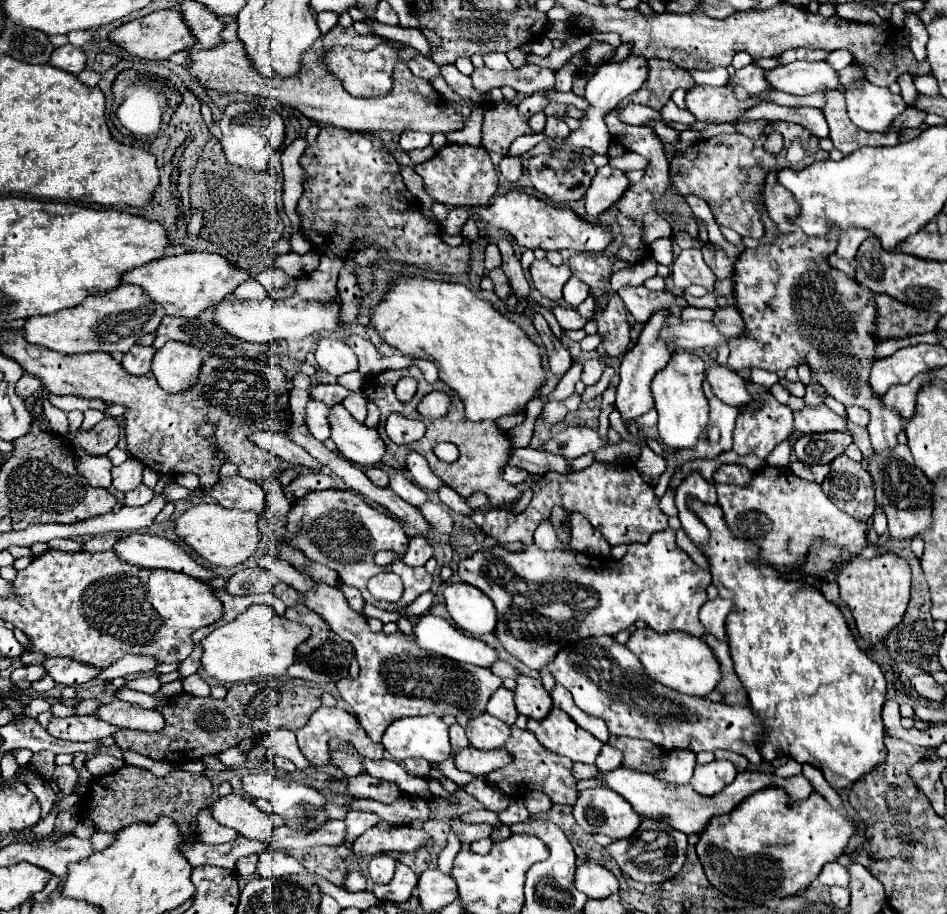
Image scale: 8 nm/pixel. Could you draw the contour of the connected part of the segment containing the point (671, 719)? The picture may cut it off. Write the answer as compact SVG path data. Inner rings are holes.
M591 636L577 644L565 646L557 652L557 656L545 666L557 684L565 686L571 694L575 704L601 720L605 720L611 736L631 736L631 738L643 738L651 740L655 744L661 744L663 748L687 748L693 752L715 752L715 750L731 750L741 756L745 756L751 764L761 764L761 756L757 750L757 740L761 738L761 720L753 716L749 706L729 706L729 704L715 704L705 698L697 696L685 696L679 692L673 692L657 682L651 682L649 678L641 674L639 660L619 642L615 642L613 636Z

